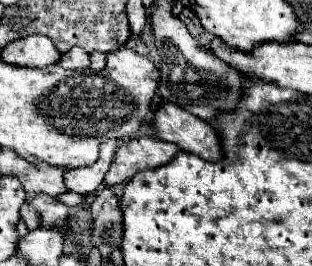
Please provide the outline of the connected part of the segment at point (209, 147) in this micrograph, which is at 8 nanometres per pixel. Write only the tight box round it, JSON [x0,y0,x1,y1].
[153,101,221,161]

